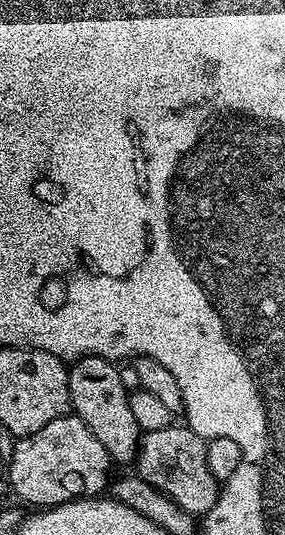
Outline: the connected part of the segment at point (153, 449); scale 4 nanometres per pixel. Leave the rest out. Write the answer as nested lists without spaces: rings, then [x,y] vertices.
[[[185,425],[146,431],[142,434],[141,446],[137,449],[136,474],[167,497],[171,497],[175,505],[187,509],[187,513],[204,517],[217,503],[219,494],[219,481],[207,465],[205,445],[206,440],[200,439]]]

